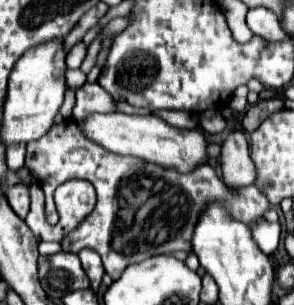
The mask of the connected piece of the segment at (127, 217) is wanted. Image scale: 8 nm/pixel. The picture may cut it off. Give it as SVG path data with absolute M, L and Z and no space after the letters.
M65 119L47 135L31 141L27 145L25 165L37 173L39 185L45 191L45 217L47 223L57 223L57 209L53 203L53 191L69 179L87 179L97 191L97 205L85 221L71 231L63 241L63 251L79 253L79 249L95 249L105 265L107 275L115 281L121 273L139 261L149 257L171 253L171 251L191 251L191 233L199 213L207 201L223 201L235 221L251 223L257 217L263 217L271 207L267 197L253 185L243 189L243 193L227 193L223 181L215 175L209 165L201 165L193 173L177 173L173 169L163 169L159 165L147 163L135 157L123 157L117 153L107 153L107 149L87 141L79 123Z

